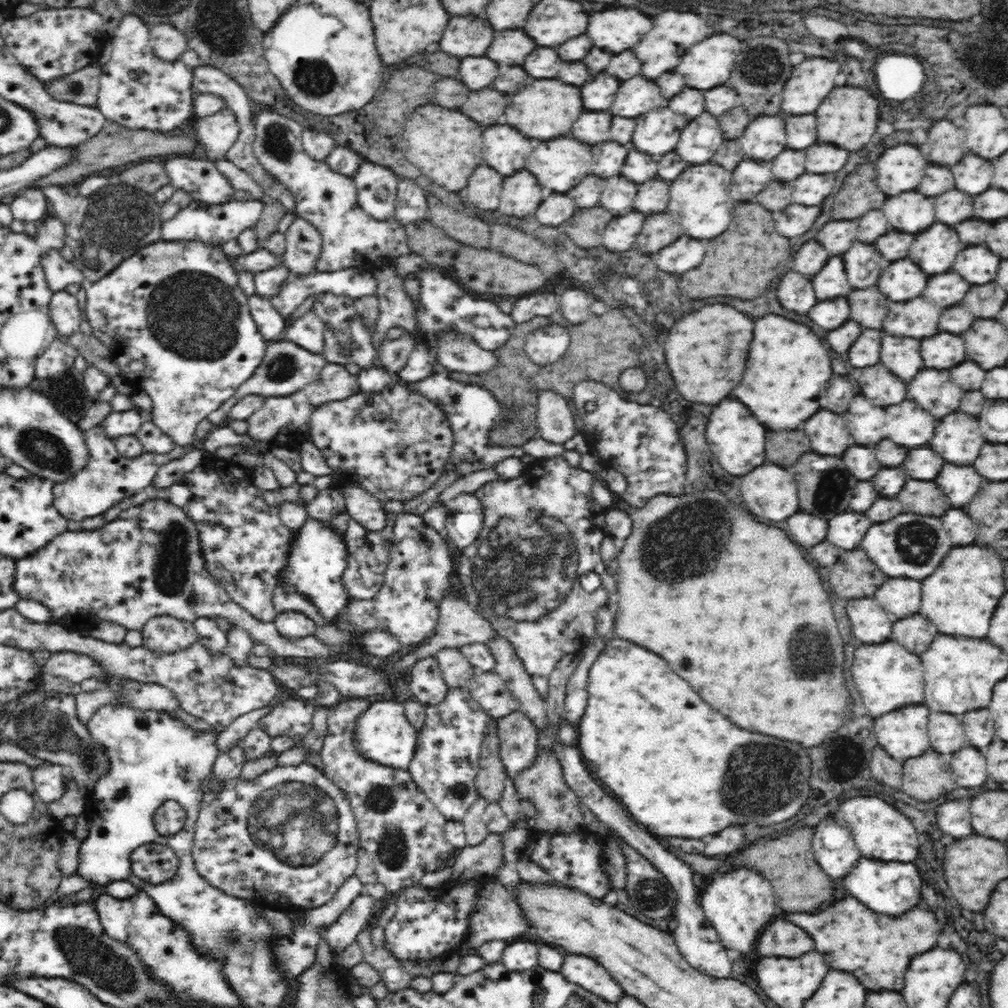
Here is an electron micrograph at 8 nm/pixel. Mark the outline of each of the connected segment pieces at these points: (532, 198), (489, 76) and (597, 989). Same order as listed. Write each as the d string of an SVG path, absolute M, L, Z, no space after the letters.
M520 170L504 180L500 194L500 212L506 216L528 216L542 202L542 186L528 170Z
M464 58L460 64L460 80L470 90L482 90L492 84L492 80L498 76L498 66L490 58Z
M565 953L561 973L565 979L583 987L584 990L618 1006L624 989L598 962L586 955Z

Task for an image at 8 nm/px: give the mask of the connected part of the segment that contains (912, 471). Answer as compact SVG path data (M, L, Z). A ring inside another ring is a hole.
M928 448L910 450L904 460L904 472L914 480L934 480L944 466L944 458Z

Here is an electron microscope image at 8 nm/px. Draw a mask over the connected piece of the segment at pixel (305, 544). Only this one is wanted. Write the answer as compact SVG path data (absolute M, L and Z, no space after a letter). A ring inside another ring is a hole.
M307 518L304 526L299 528L295 544L287 558L288 566L283 568L279 578L309 598L322 616L334 621L350 597L341 582L341 576L348 567L348 551L345 550L344 539L331 526L315 518Z

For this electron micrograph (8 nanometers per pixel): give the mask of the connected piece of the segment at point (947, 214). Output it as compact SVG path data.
M948 190L934 198L934 210L936 210L936 220L944 224L958 224L962 220L972 218L972 198L960 190Z

